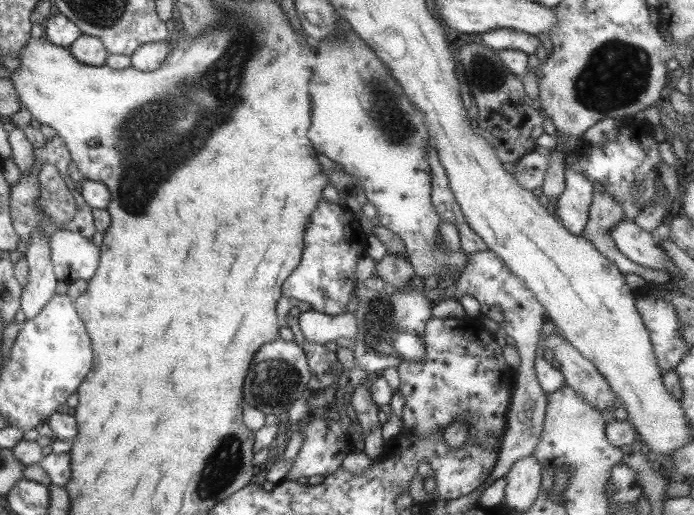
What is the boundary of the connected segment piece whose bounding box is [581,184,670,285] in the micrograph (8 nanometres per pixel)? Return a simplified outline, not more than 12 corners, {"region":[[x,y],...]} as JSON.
{"region":[[594,187],[584,225],[588,240],[621,275],[653,285],[669,275],[643,268],[617,250],[610,230],[624,219],[621,207]]}

